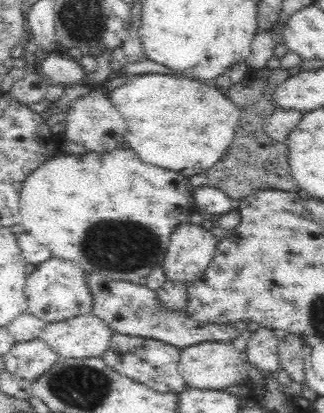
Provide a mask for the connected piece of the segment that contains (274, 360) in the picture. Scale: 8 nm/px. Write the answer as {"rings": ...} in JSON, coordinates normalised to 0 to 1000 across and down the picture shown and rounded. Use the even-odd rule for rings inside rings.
{"rings":[[[806,792],[781,801],[756,826],[756,855],[812,903],[849,901],[864,889],[861,828],[843,797]]]}

